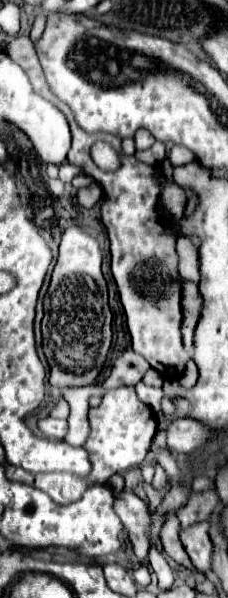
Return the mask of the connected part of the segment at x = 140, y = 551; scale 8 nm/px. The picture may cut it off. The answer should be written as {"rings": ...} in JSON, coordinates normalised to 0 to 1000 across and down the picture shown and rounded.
{"rings":[[[535,821],[504,831],[504,856],[566,890],[583,923],[623,943],[614,955],[654,957],[640,943],[658,906],[636,896],[636,886],[654,880],[654,846],[588,824]]]}

